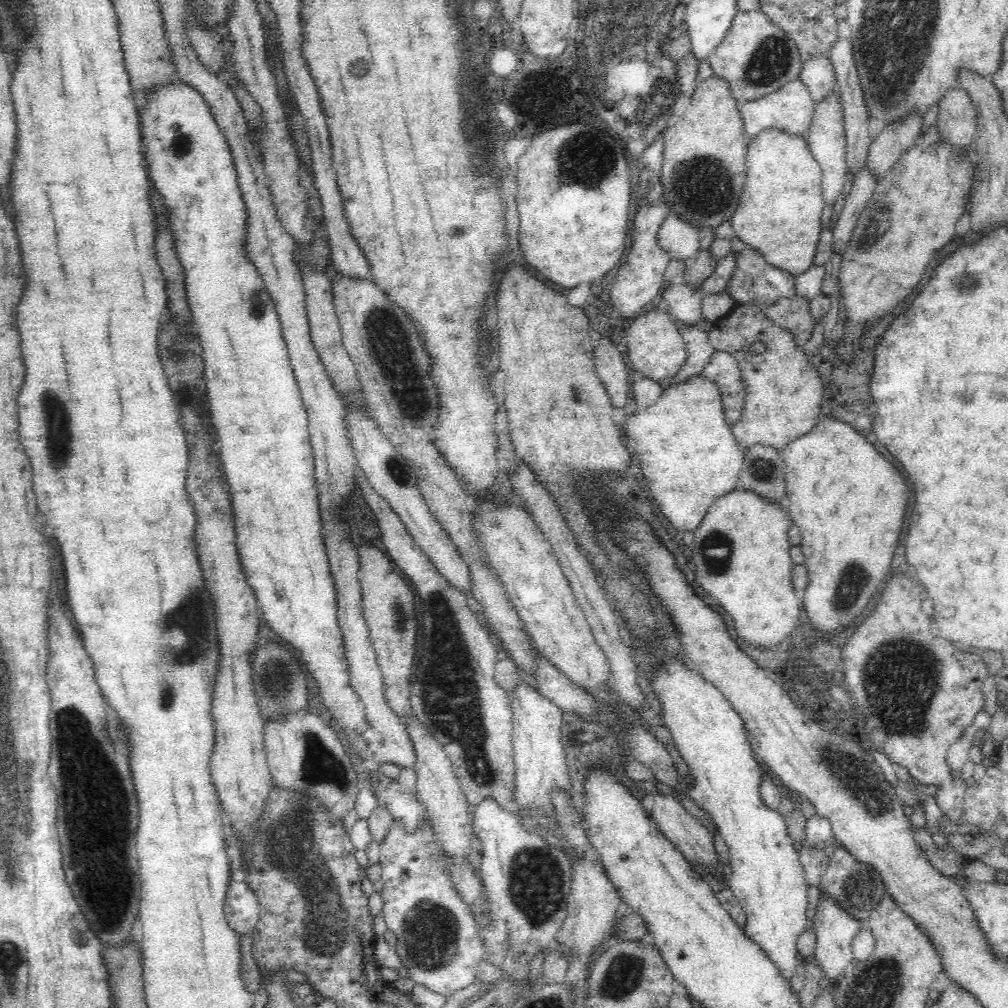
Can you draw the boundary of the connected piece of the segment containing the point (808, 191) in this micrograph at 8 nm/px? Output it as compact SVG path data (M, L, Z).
M776 127L760 131L748 144L747 152L745 156L746 166L748 166L746 184L744 184L740 204L736 207L731 222L736 238L754 250L760 251L766 263L790 272L794 276L802 274L814 265L814 254L822 230L820 216L825 206L822 198L820 165L810 153L808 143L802 136L790 135Z

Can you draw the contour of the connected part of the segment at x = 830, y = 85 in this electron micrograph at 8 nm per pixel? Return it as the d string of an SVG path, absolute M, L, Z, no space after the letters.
M830 55L810 56L802 66L799 79L808 87L812 102L818 106L834 90L836 74Z

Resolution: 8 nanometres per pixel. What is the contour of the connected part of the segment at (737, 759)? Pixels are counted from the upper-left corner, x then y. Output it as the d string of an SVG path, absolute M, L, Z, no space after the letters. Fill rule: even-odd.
M666 658L666 664L658 665L655 668L653 675L649 678L650 686L654 691L654 694L660 701L660 708L662 713L662 720L669 729L672 735L672 740L682 757L682 760L689 766L690 773L694 776L694 786L688 792L690 799L692 799L701 808L707 811L707 814L711 817L722 839L726 841L726 846L729 850L728 866L730 866L731 874L726 886L730 887L732 894L738 899L741 907L746 913L746 924L743 927L744 934L753 940L762 950L770 957L770 960L776 964L780 975L784 979L790 981L793 976L793 972L797 967L797 940L798 937L804 932L806 922L808 922L808 916L806 915L806 889L807 884L805 881L804 867L800 863L799 852L794 849L794 842L788 835L788 827L786 827L785 816L780 814L777 810L768 808L761 798L761 782L763 778L763 772L760 770L759 762L754 758L753 750L749 740L747 739L746 729L743 725L741 716L734 710L734 707L726 700L726 697L716 688L712 683L709 683L704 677L694 668L692 665L681 662L681 660L673 660L673 658Z

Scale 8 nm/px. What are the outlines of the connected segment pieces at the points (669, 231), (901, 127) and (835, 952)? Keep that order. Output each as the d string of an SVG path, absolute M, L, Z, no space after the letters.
M670 214L660 224L658 243L660 243L660 247L664 247L664 251L670 255L670 259L685 261L699 251L698 234L700 234L701 228L701 226L683 221L676 214Z
M912 113L903 121L898 119L886 125L871 142L866 165L877 176L877 181L884 180L886 172L921 134L922 117L922 113Z
M821 893L818 899L816 914L813 917L813 930L816 935L816 948L813 957L816 963L822 967L822 977L828 978L830 984L836 984L836 980L842 972L852 967L853 950L851 947L853 938L865 927L860 919L846 913L836 899L830 893Z

